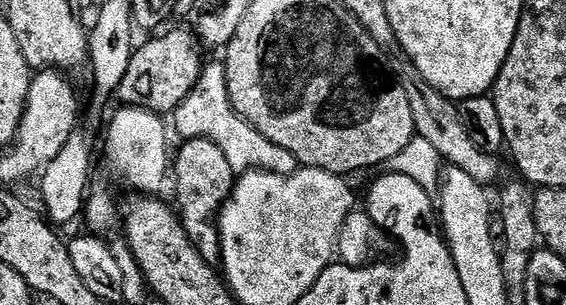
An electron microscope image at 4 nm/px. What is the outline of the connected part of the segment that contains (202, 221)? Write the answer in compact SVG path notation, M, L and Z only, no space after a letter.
M185 140L179 145L180 153L174 156L174 184L176 180L176 204L180 224L186 230L190 242L206 258L206 262L216 266L220 258L220 209L232 196L238 174L226 162L226 154L209 140Z

